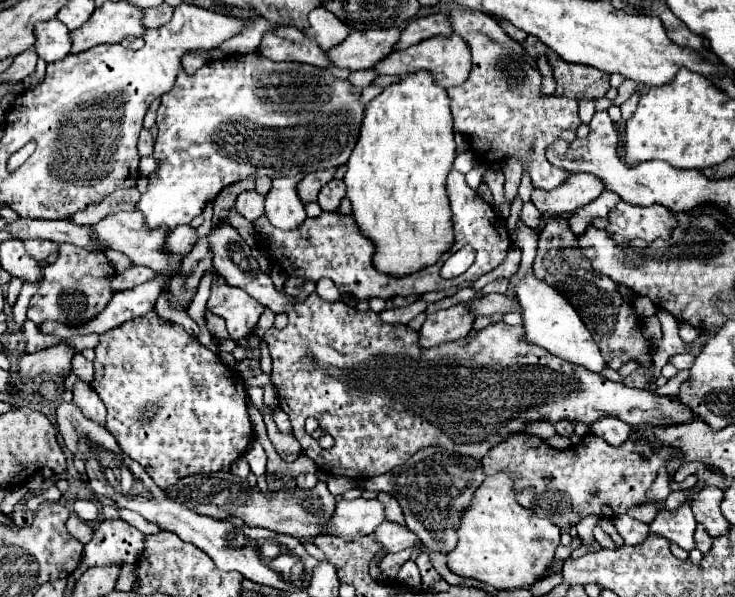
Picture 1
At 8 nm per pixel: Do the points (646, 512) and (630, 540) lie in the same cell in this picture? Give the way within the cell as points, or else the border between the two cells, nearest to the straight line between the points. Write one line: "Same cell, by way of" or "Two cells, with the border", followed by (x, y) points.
Two cells, with the border (627, 513), (629, 516), (631, 516), (631, 518), (635, 518), (635, 520), (640, 520), (641, 522), (644, 522), (645, 524), (649, 525)

